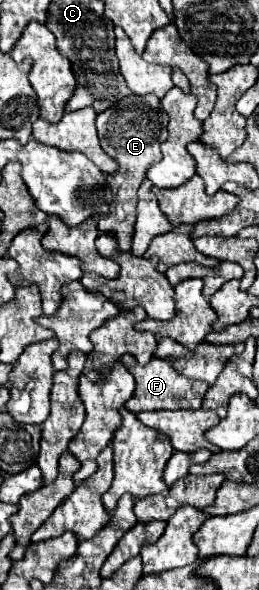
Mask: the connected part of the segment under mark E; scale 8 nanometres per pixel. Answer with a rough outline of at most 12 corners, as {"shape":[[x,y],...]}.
{"shape":[[129,95],[97,115],[103,151],[119,163],[99,231],[131,251],[137,189],[161,159],[161,99]]}

